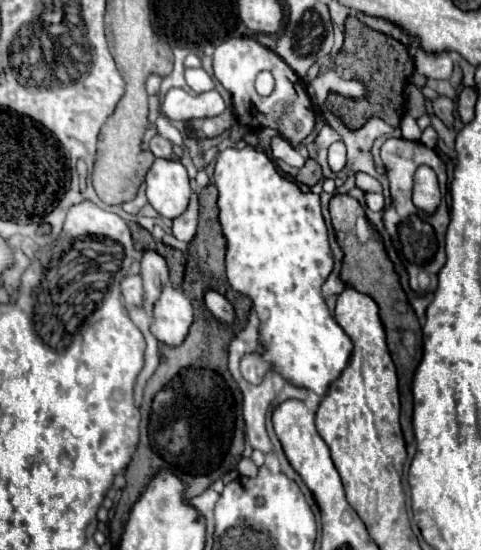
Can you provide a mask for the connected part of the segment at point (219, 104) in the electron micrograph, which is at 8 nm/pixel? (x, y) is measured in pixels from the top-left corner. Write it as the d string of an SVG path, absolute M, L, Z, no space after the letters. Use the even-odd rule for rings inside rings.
M171 88L161 98L161 112L169 120L191 120L219 116L225 112L225 102L217 90L209 90L199 96L191 96L181 88Z

